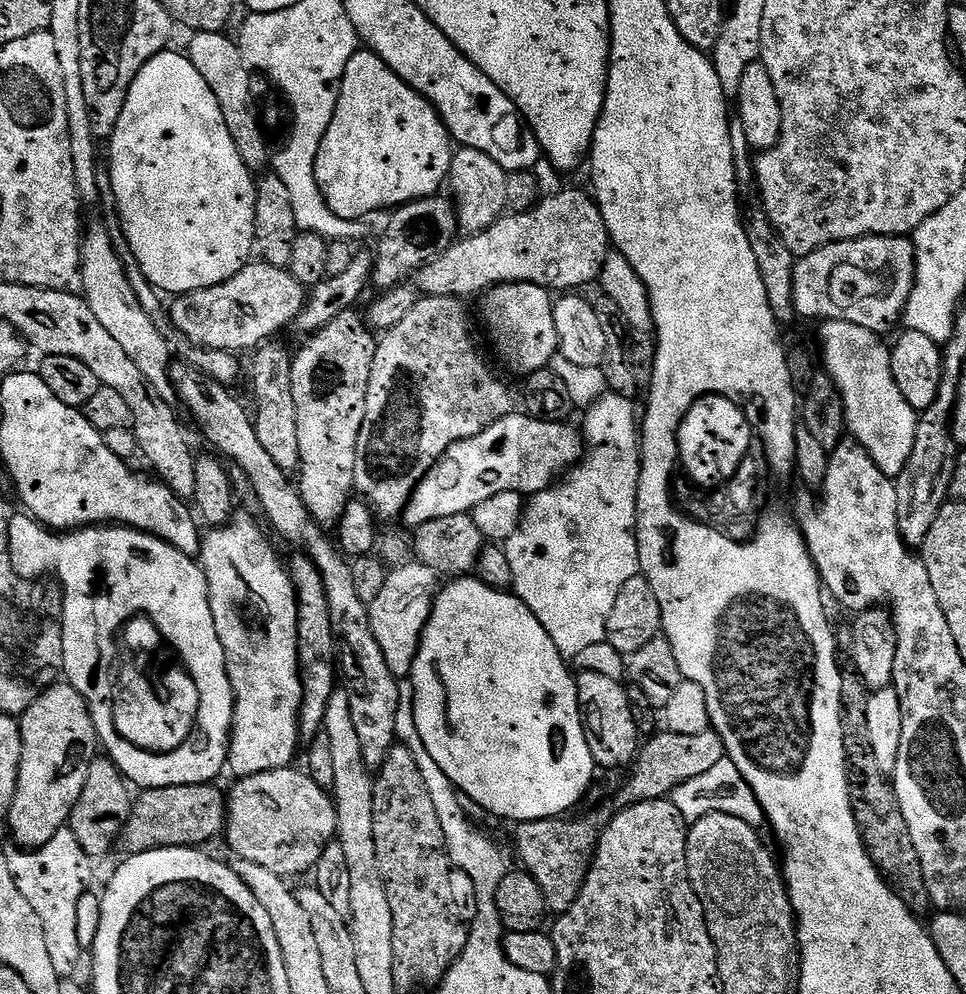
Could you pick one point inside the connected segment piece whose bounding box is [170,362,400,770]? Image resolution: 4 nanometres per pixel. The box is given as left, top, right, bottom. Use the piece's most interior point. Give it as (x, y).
(373, 689)

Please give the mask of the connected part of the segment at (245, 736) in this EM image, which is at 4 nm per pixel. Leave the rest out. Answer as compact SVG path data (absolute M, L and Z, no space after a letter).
M233 515L226 526L216 526L205 531L200 546L199 563L202 565L208 583L208 597L210 598L210 610L214 614L214 626L218 630L218 638L222 642L222 650L226 654L226 674L230 680L230 686L234 692L234 718L232 719L232 741L228 743L227 771L233 772L233 777L243 778L262 774L270 770L287 768L293 763L296 756L296 748L301 747L300 742L300 706L302 704L302 692L300 686L300 667L296 650L296 592L292 589L292 580L289 578L285 565L280 564L272 544L268 541L269 533L259 528L248 516Z

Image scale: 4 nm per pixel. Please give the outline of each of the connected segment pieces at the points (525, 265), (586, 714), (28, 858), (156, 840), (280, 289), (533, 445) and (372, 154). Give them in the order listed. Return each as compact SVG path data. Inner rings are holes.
M565 187L558 194L543 197L528 212L505 214L484 232L473 232L460 238L464 240L457 239L446 251L417 270L415 287L424 296L469 298L475 292L487 293L489 288L497 284L537 284L549 290L580 290L583 284L595 285L608 257L610 241L599 204L585 192Z
M580 672L576 676L580 717L584 719L586 742L590 746L590 754L601 769L627 769L642 747L640 728L636 725L636 716L632 713L632 704L628 701L628 692L624 686L621 681L606 678L603 674Z
M64 827L46 842L46 846L25 850L15 846L8 848L6 862L18 890L26 897L26 902L34 906L34 914L42 921L42 930L46 934L46 950L54 970L61 978L70 978L74 974L74 964L82 949L78 942L77 907L82 894L89 891L92 880L93 857L82 850L78 838L74 838L71 827Z
M215 783L187 784L186 786L166 786L165 788L146 788L135 797L132 813L120 833L118 848L128 856L149 852L155 848L195 848L204 846L207 840L223 833L226 828L226 796L216 789Z
M249 262L234 278L218 286L177 295L172 304L172 324L189 340L189 345L233 354L247 353L279 337L276 335L287 324L293 325L304 309L305 299L305 285L299 284L287 268Z
M509 414L486 426L472 438L462 442L454 442L436 460L436 464L420 479L420 485L408 497L402 517L412 530L420 528L426 522L434 522L434 518L450 518L454 514L471 514L478 502L486 502L486 498L494 498L494 494L518 492L525 498L531 498L538 492L544 492L558 478L563 477L579 461L582 455L582 436L571 428L568 422L550 422L539 420L527 414Z
M358 50L346 62L338 106L318 150L318 186L338 218L360 222L371 212L437 195L449 179L453 151L448 127L428 99L402 82L382 58Z

